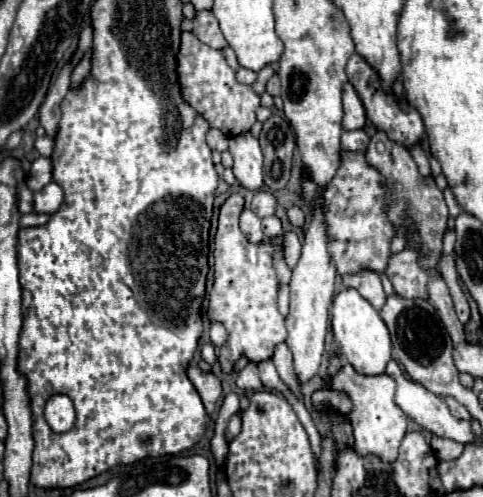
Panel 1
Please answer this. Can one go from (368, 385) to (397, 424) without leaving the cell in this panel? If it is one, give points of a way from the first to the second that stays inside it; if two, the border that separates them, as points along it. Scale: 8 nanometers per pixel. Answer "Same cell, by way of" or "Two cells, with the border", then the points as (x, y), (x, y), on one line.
Same cell, by way of (386, 403)

